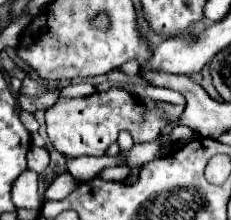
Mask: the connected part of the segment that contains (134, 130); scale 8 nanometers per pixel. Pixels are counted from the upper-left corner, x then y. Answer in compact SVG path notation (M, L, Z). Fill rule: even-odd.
M112 90L112 94L98 94L86 98L60 98L52 108L46 110L46 132L54 148L68 156L76 158L86 152L88 156L104 156L110 144L116 142L120 130L128 130L136 144L152 142L160 136L160 130L166 126L164 112L160 108L150 110L140 100L124 90Z

